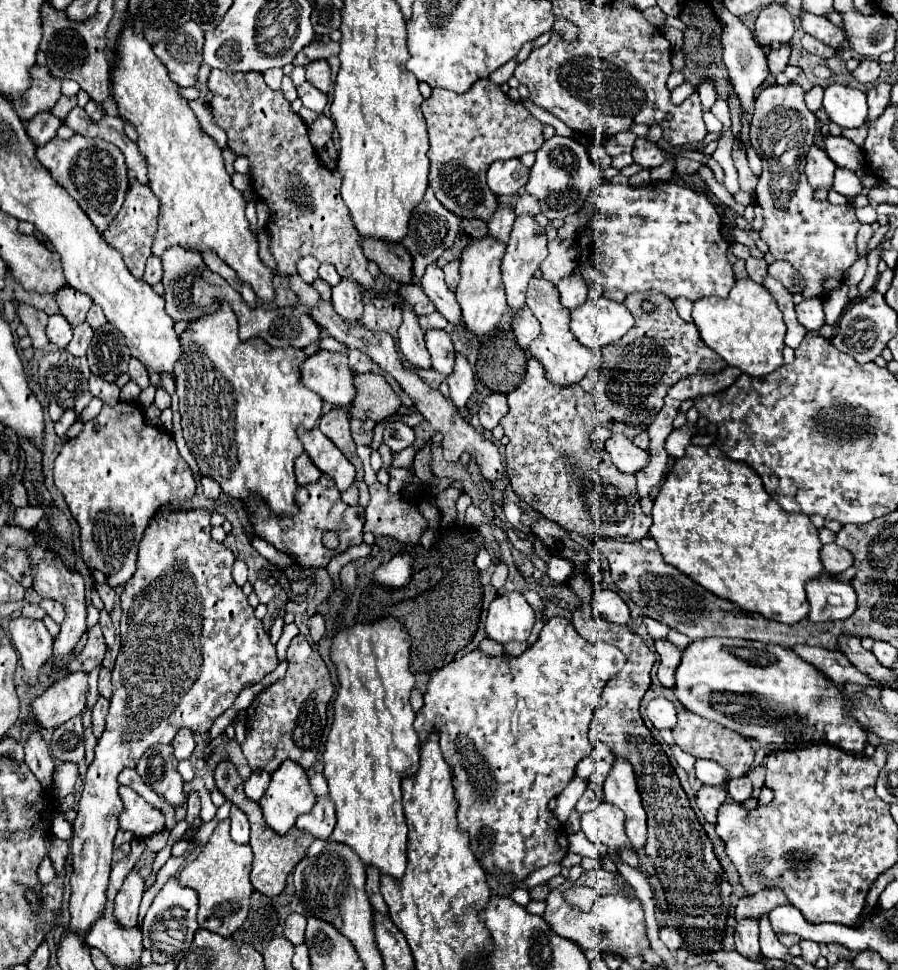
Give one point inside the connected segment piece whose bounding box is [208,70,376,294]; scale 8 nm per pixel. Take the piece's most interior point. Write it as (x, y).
(307, 216)

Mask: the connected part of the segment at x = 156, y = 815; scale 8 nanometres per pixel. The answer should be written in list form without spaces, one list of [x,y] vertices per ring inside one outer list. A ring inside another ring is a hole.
[[[120,786],[118,794],[124,802],[124,810],[118,818],[122,830],[132,832],[136,838],[148,838],[164,830],[164,814],[158,808],[148,804],[128,786]]]

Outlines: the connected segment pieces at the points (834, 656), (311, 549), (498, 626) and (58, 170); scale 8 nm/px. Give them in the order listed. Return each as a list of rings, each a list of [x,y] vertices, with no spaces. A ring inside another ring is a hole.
[[[796,644],[792,650],[802,660],[806,660],[814,668],[818,668],[834,684],[846,684],[846,682],[862,684],[862,686],[876,684],[870,678],[866,678],[866,674],[862,674],[860,670],[856,670],[842,652],[826,650],[826,648],[820,648],[820,646],[818,648],[816,646],[806,646],[806,644]]]
[[[322,476],[318,482],[300,486],[296,492],[296,502],[300,506],[298,516],[292,516],[290,520],[284,520],[284,516],[270,514],[260,502],[246,502],[244,508],[252,514],[254,530],[260,538],[270,542],[276,550],[288,554],[296,564],[310,566],[310,568],[326,568],[326,564],[346,552],[350,546],[362,544],[362,526],[364,526],[364,508],[362,506],[348,506],[342,502],[340,492],[330,476]],[[324,532],[336,532],[340,538],[340,546],[336,550],[328,550],[322,544]]]
[[[520,592],[498,596],[486,616],[486,634],[500,644],[526,642],[534,626],[534,610]]]
[[[74,134],[70,140],[52,138],[36,150],[36,156],[42,166],[48,168],[52,178],[82,206],[102,234],[118,214],[128,190],[128,168],[122,152],[106,140]]]

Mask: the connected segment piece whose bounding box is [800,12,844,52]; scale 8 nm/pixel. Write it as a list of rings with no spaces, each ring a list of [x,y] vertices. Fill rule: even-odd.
[[[802,12],[800,18],[800,26],[806,34],[812,34],[814,38],[822,40],[824,44],[832,46],[836,52],[842,48],[844,42],[844,32],[840,28],[836,28],[828,18],[824,16],[816,16],[812,12]]]

